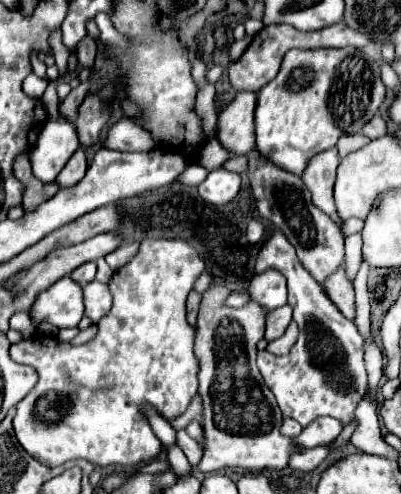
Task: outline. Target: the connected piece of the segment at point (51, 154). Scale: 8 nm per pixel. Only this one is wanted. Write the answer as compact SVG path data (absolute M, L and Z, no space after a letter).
M62 121L44 123L36 147L30 151L32 173L42 183L52 183L72 153L78 149L78 135L74 125Z

